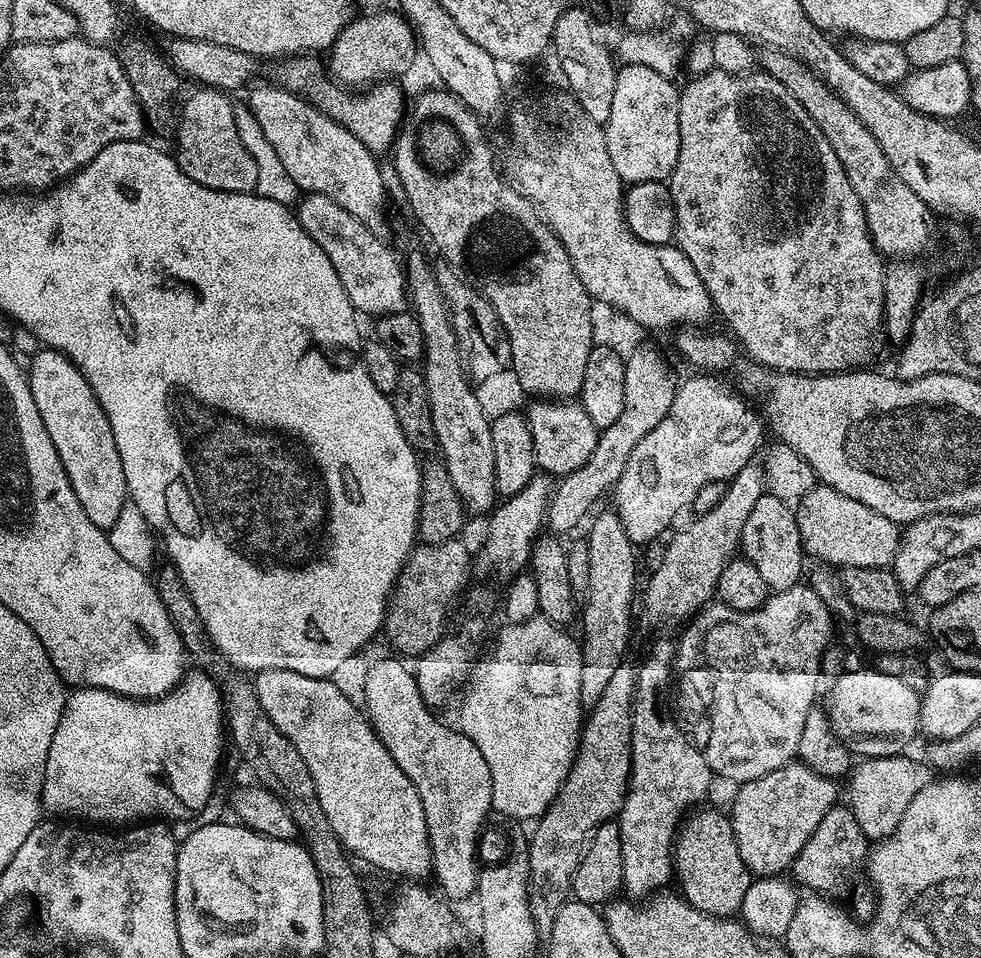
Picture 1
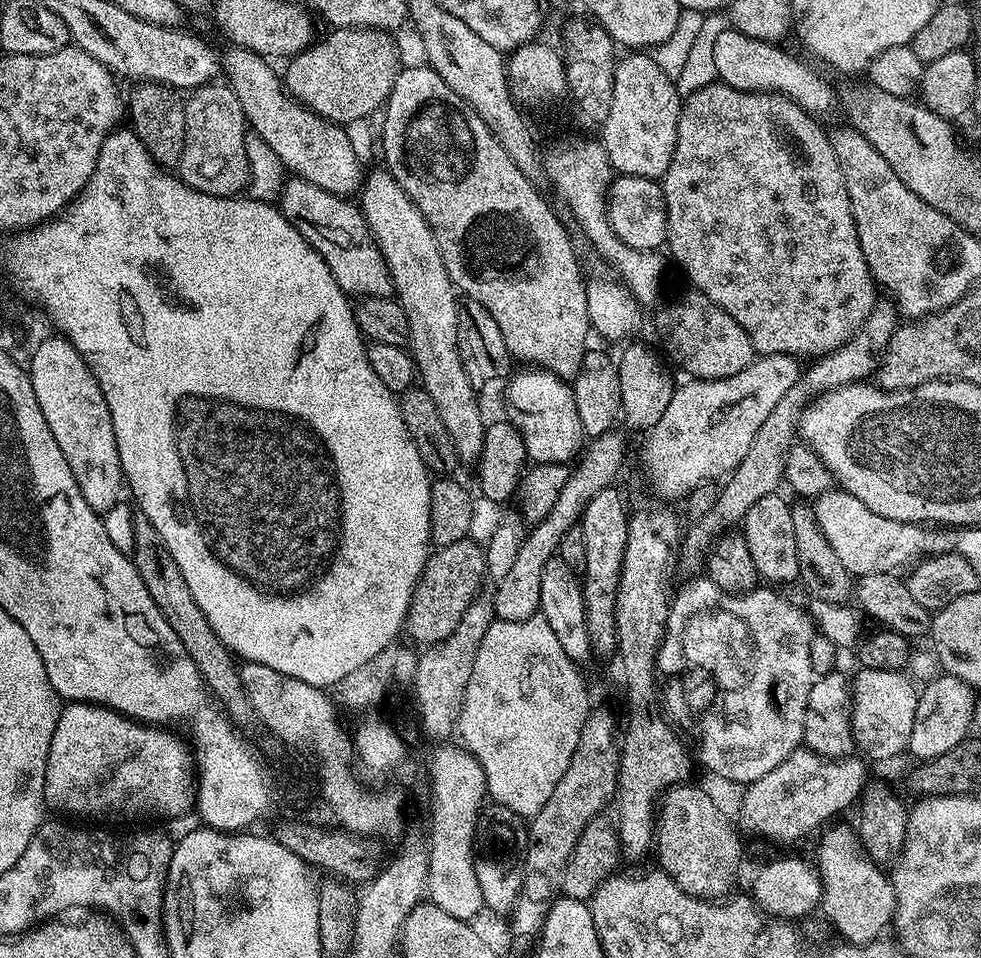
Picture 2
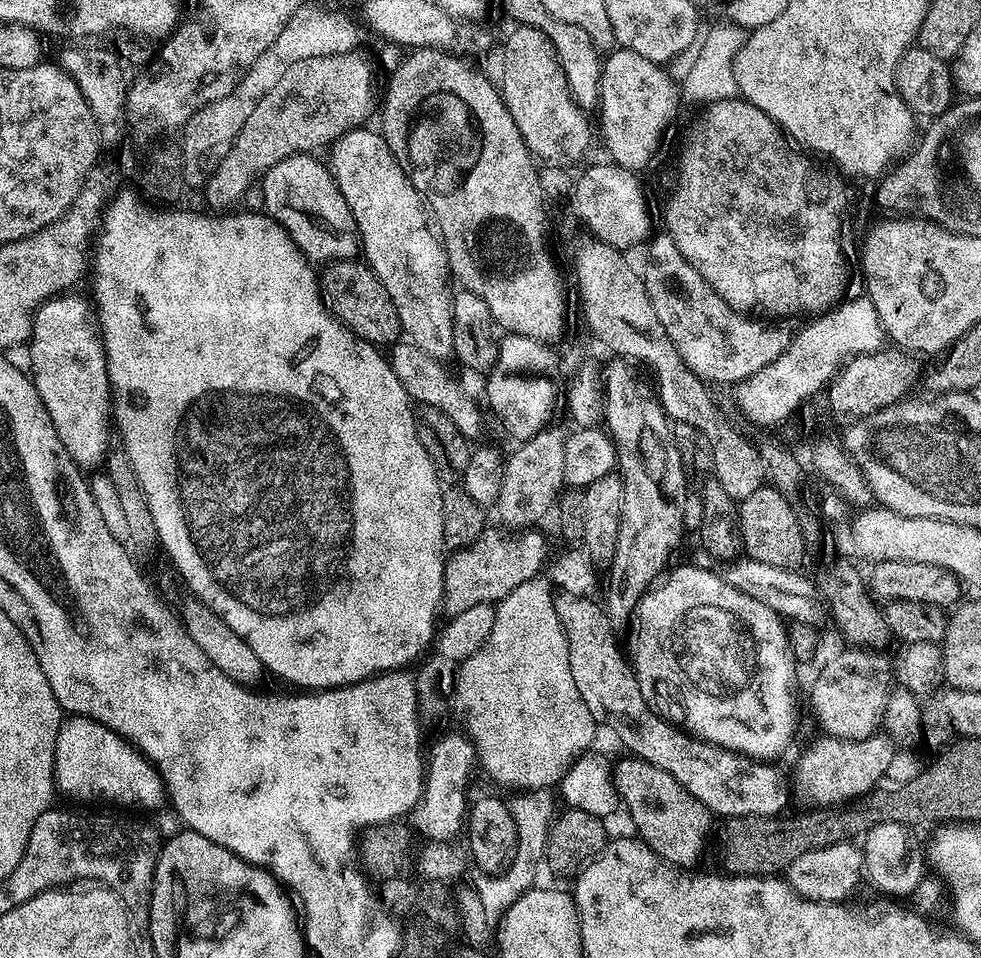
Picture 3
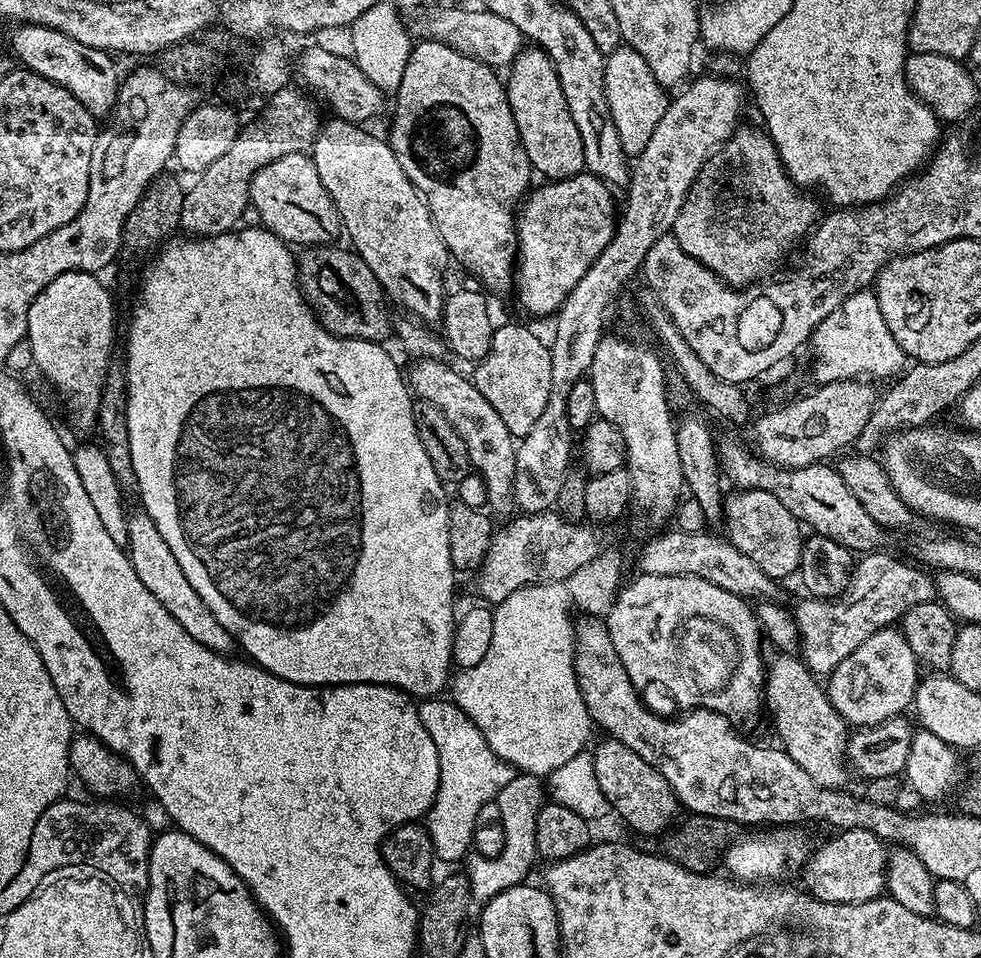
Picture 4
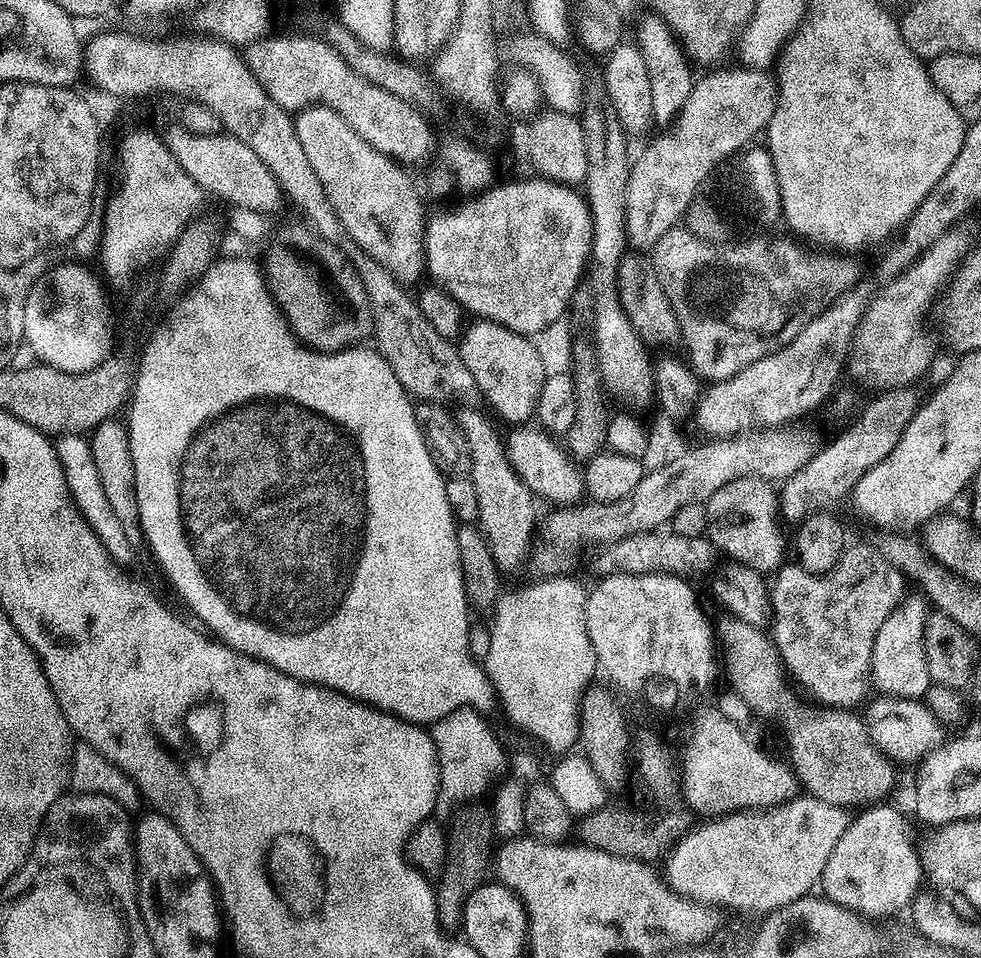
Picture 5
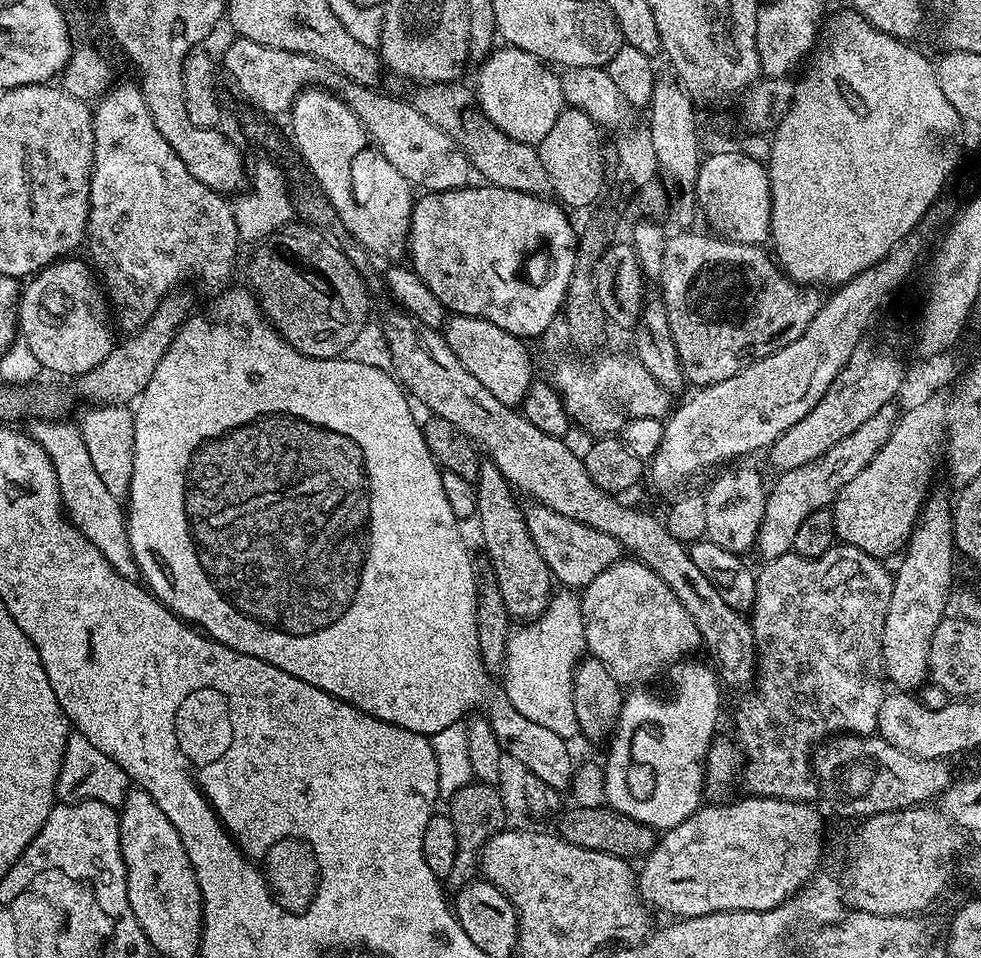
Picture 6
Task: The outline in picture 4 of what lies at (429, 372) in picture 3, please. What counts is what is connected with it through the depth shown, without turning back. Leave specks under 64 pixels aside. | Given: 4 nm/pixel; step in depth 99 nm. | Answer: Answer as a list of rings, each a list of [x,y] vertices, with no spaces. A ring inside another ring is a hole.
[[[440,358],[417,359],[413,363],[416,365],[410,370],[407,369],[407,383],[419,399],[438,406],[438,410],[442,410],[442,414],[450,418],[450,426],[458,430],[462,442],[466,442],[475,475],[484,479],[488,495],[487,507],[493,513],[513,511],[517,441],[510,434],[510,430],[506,430],[506,422],[502,422],[498,410],[494,410],[494,406],[490,406],[490,402],[482,398],[475,383],[469,377],[467,380],[462,373],[455,372],[450,365],[443,364],[444,362]]]

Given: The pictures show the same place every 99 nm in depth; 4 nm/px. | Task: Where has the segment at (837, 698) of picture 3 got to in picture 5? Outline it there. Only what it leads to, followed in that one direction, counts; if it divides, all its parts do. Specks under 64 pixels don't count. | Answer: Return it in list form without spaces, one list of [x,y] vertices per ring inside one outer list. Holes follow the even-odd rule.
[[[905,595],[898,607],[878,626],[876,641],[872,644],[870,684],[888,698],[897,700],[920,700],[927,694],[932,684],[926,670],[924,653],[924,622],[930,611],[930,605],[923,595]]]

